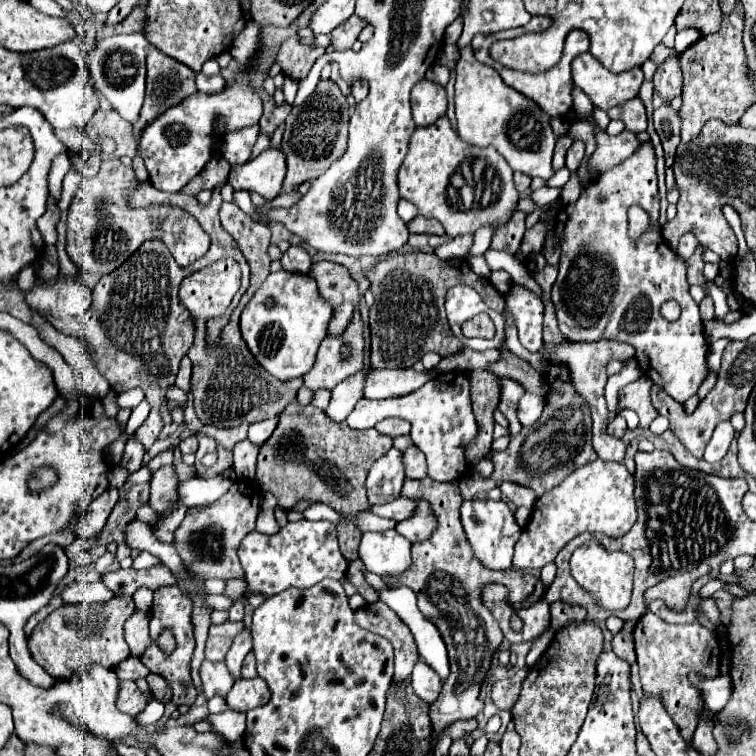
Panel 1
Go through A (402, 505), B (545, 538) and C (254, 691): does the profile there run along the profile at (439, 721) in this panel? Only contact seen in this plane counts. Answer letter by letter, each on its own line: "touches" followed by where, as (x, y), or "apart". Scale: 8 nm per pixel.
A: touches (409, 497)
B: touches (522, 569)
C: apart

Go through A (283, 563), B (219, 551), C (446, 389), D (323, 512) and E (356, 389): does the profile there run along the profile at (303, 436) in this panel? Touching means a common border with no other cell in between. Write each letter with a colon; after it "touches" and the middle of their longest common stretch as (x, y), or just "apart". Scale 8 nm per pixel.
A: touches (338, 545)
B: touches (257, 485)
C: touches (357, 429)
D: touches (330, 508)
E: touches (332, 420)

